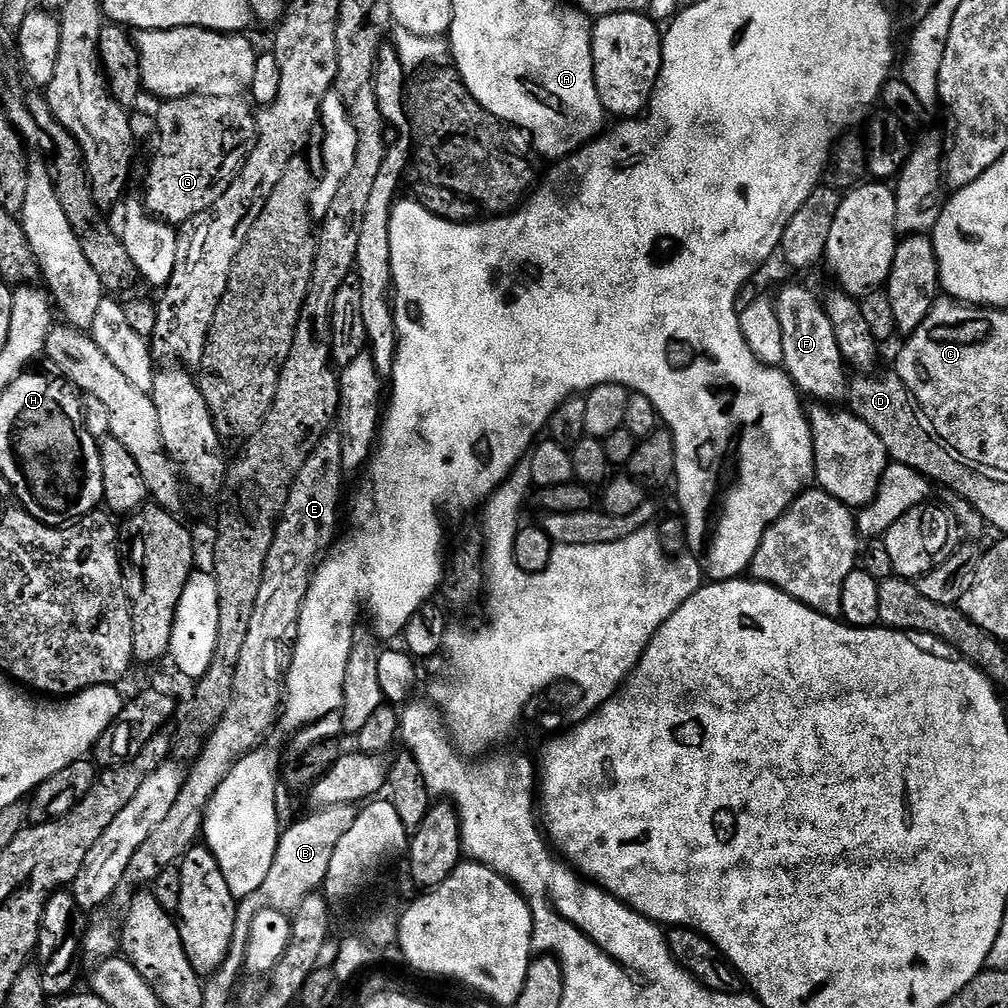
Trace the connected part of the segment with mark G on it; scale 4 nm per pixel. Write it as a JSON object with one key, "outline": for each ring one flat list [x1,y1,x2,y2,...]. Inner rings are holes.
{"outline":[[231,95,177,96,163,101,156,112,156,128,160,131,160,141,156,144,156,153,152,156,152,165,148,168,148,177,144,180,144,197,142,203,149,216,164,221,165,224,179,226,190,218,210,210,218,198,230,185,240,171,258,131,258,120,243,104,243,99]]}

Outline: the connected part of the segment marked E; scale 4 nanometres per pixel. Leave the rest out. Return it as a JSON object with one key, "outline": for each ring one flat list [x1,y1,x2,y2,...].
{"outline":[[339,435,323,436,302,466,298,478,292,484,284,514,276,526,274,542,270,546,270,554,266,558,266,570,262,578,262,587,258,590,258,602,254,602,254,615,250,618,250,630,246,633,246,643,242,646,242,655,238,658,238,666,234,670,234,690,230,694,230,706,226,706,226,714,218,722,211,736,204,741,200,755,191,761,187,769,184,785,178,794,178,802,174,802,166,814,166,819,155,828,154,834,134,850,134,858,130,858,130,866,126,866,126,874,112,895,110,908,117,914,123,913,130,906,132,897,137,890,150,886,162,874,162,870,179,865,185,854,197,847,204,831,204,816,208,812,208,804,214,798,218,786,230,774,230,770,246,754,255,752,265,743,264,740,278,724,282,716,282,705,286,691,288,671,292,665,292,655,296,649,298,626,304,599,308,588,312,585,312,576,320,565,322,557,333,547,337,539,336,527,340,524,340,487,344,484,346,469,342,462,342,446]]}

